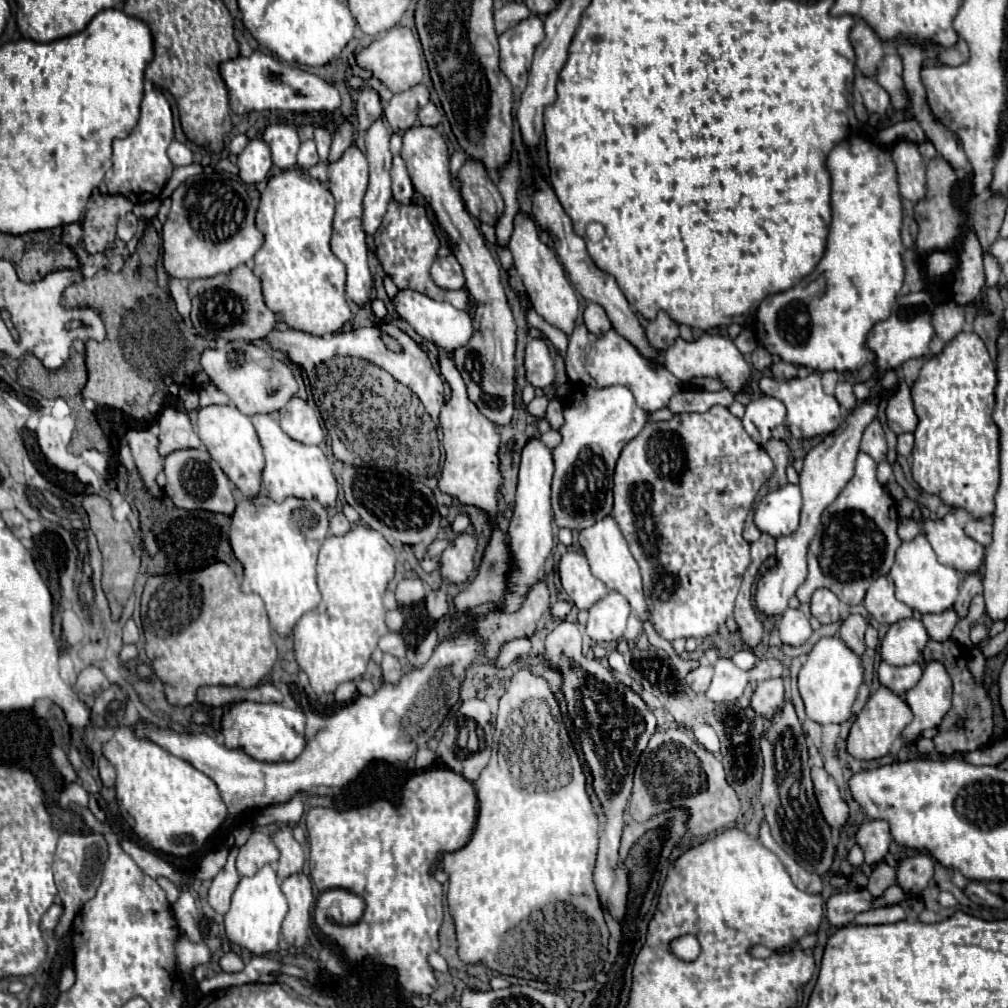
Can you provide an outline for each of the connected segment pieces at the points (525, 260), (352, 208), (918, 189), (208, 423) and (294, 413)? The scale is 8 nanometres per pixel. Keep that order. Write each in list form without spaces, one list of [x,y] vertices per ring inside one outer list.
[[[522,213],[516,215],[514,233],[512,233],[512,239],[508,243],[508,249],[514,257],[514,267],[524,281],[524,287],[528,291],[532,305],[534,305],[534,311],[544,321],[548,321],[552,327],[562,329],[570,337],[574,327],[576,327],[576,317],[578,317],[576,291],[572,289],[572,283],[568,281],[562,265],[558,263],[556,253],[538,239],[538,227],[530,217],[526,217]]]
[[[350,145],[344,155],[338,161],[332,161],[328,165],[328,181],[330,181],[330,193],[336,199],[336,215],[334,215],[334,233],[332,233],[332,253],[346,265],[348,283],[346,283],[346,295],[358,305],[368,303],[370,289],[372,289],[372,275],[368,269],[368,249],[366,249],[366,235],[362,229],[362,199],[368,185],[368,161],[366,155],[356,147]]]
[[[892,147],[890,155],[896,165],[900,195],[912,203],[920,201],[926,193],[926,159],[920,155],[918,147]]]
[[[210,405],[198,411],[196,429],[210,457],[222,467],[222,471],[236,485],[236,489],[244,497],[256,497],[260,493],[260,483],[262,483],[264,455],[250,417],[240,413],[234,405]]]
[[[300,397],[290,399],[280,411],[280,427],[290,439],[306,445],[320,445],[327,433],[315,401],[308,403]]]

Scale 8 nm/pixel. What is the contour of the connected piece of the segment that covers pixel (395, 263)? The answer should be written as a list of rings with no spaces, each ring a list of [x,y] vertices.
[[[390,201],[388,211],[382,219],[382,225],[378,227],[378,233],[374,235],[376,243],[376,255],[380,265],[384,267],[384,273],[394,279],[398,289],[414,289],[420,291],[436,301],[448,301],[456,309],[466,309],[468,307],[468,293],[466,291],[446,291],[440,289],[432,277],[430,277],[430,265],[434,263],[438,249],[440,249],[440,239],[434,231],[434,225],[428,219],[426,207],[420,203],[398,203]]]

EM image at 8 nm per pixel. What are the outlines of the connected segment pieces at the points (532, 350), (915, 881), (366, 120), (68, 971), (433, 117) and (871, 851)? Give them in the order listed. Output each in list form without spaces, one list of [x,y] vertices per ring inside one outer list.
[[[532,339],[526,345],[526,379],[538,389],[552,385],[554,381],[554,361],[550,355],[550,347],[544,339]]]
[[[914,855],[904,859],[898,865],[898,885],[906,891],[914,891],[920,893],[924,891],[924,887],[930,881],[930,875],[934,873],[934,863],[928,855]]]
[[[362,89],[360,97],[356,101],[356,115],[358,115],[358,131],[360,135],[382,117],[382,105],[378,91],[374,89]]]
[[[64,967],[62,973],[60,973],[58,987],[60,987],[60,991],[68,991],[72,985],[74,985],[74,969],[72,967]]]
[[[430,101],[426,107],[422,107],[422,109],[420,109],[420,113],[418,113],[418,119],[420,119],[420,123],[422,123],[422,125],[428,125],[428,127],[436,127],[436,125],[440,123],[442,115],[438,113],[436,105]]]
[[[882,819],[864,821],[856,833],[856,843],[864,851],[866,865],[878,865],[888,853],[890,841],[890,825]]]

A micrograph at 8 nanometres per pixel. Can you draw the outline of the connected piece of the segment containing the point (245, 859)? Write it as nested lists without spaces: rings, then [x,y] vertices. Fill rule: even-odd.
[[[252,833],[248,841],[240,847],[238,859],[236,859],[236,869],[240,877],[250,877],[254,875],[260,867],[266,863],[278,861],[278,849],[272,843],[272,839],[266,833]]]

